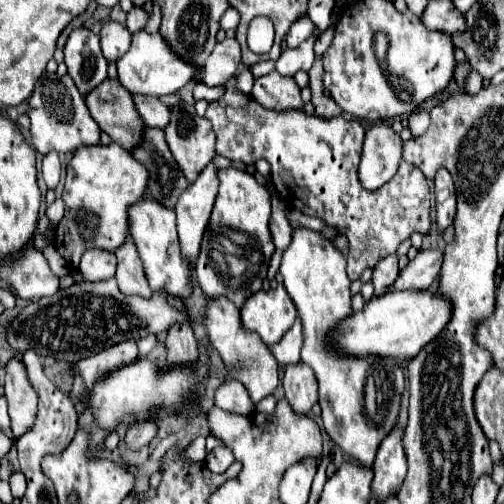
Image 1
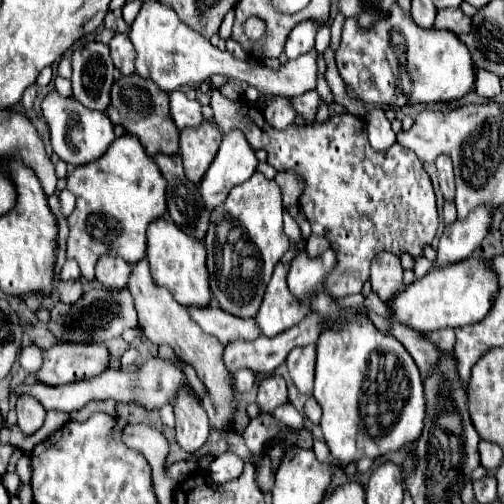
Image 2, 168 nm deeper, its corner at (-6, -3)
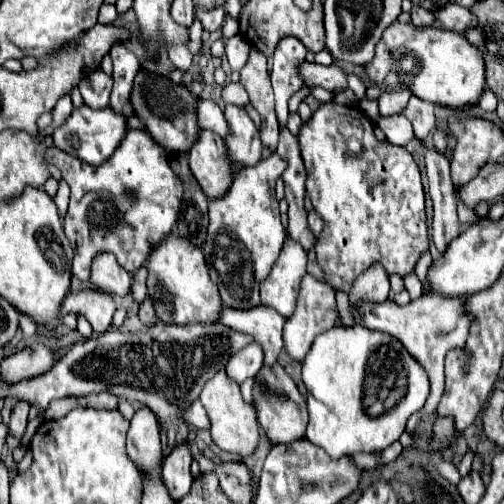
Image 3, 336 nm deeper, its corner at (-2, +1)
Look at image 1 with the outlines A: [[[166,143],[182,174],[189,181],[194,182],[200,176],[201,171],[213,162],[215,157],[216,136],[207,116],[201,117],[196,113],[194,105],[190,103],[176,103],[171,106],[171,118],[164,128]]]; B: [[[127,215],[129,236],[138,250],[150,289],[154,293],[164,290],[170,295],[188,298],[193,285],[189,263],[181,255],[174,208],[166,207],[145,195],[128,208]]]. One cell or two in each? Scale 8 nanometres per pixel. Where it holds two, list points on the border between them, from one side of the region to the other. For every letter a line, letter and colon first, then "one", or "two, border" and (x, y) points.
A: one
B: one

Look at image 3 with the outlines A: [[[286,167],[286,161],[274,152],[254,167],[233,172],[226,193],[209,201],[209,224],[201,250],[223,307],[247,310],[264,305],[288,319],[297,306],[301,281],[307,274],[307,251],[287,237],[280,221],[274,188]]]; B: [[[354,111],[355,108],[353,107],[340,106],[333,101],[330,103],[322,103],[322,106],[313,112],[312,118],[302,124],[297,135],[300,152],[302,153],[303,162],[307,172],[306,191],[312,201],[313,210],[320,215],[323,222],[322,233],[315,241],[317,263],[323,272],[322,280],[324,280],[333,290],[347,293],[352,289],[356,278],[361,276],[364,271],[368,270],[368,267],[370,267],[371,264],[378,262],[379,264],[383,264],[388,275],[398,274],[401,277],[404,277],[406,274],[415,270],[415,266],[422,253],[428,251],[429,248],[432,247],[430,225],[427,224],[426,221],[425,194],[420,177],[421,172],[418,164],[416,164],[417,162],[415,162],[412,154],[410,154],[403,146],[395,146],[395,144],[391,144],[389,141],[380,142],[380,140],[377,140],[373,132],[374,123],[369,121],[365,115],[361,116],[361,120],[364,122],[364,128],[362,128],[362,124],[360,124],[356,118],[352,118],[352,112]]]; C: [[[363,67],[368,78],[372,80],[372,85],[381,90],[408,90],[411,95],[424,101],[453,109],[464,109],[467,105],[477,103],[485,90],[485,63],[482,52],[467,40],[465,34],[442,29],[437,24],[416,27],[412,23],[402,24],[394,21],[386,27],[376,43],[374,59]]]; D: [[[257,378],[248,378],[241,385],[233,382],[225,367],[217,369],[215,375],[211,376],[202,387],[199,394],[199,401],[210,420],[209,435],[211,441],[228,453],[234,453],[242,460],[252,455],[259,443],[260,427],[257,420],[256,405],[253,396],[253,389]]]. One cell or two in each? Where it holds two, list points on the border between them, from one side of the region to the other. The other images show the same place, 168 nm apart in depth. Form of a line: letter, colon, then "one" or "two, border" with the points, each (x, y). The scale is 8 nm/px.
A: two, border (287, 237), (281, 245), (269, 274), (259, 284), (258, 294), (261, 304)
B: one
C: one
D: two, border (239, 385), (241, 397), (255, 409)

